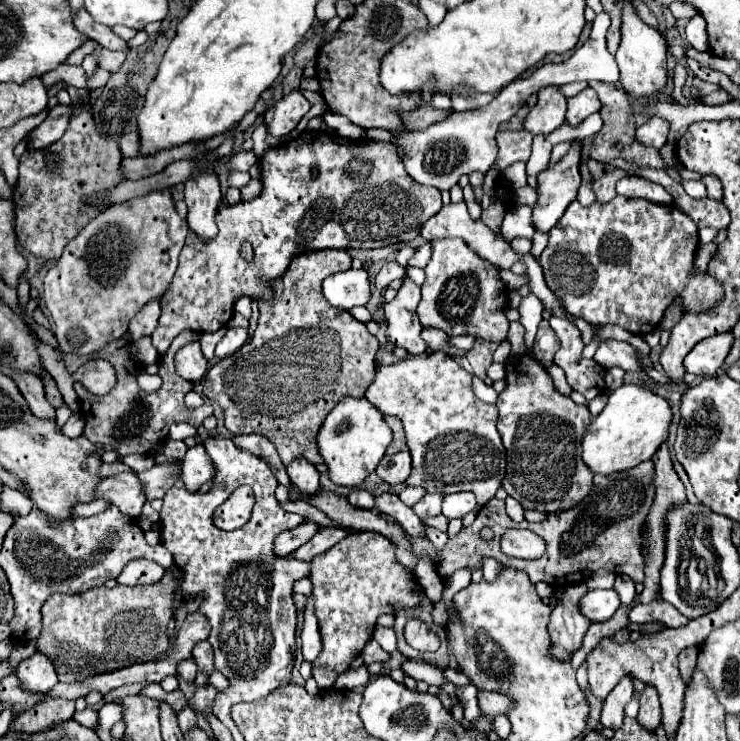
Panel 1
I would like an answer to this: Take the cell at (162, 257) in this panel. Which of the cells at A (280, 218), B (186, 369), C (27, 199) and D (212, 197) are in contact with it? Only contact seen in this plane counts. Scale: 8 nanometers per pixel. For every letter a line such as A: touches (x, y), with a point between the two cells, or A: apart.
A: touches (177, 265)
B: apart
C: touches (75, 235)
D: touches (187, 224)

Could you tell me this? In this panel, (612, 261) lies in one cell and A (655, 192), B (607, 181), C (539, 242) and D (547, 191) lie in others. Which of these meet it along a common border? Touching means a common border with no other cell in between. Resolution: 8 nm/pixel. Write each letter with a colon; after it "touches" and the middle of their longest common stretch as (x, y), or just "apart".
A: touches (644, 199)
B: touches (605, 202)
C: touches (545, 246)
D: touches (562, 215)

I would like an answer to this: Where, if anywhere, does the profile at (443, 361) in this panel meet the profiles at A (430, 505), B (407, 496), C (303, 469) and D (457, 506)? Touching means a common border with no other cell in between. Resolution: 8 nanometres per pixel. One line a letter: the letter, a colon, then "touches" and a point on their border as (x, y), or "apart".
A: touches (435, 492)
B: touches (422, 488)
C: apart
D: touches (465, 491)

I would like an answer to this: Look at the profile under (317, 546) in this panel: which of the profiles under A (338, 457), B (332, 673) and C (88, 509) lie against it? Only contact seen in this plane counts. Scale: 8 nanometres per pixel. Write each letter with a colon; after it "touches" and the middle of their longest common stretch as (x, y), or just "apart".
A: apart
B: touches (331, 547)
C: apart

